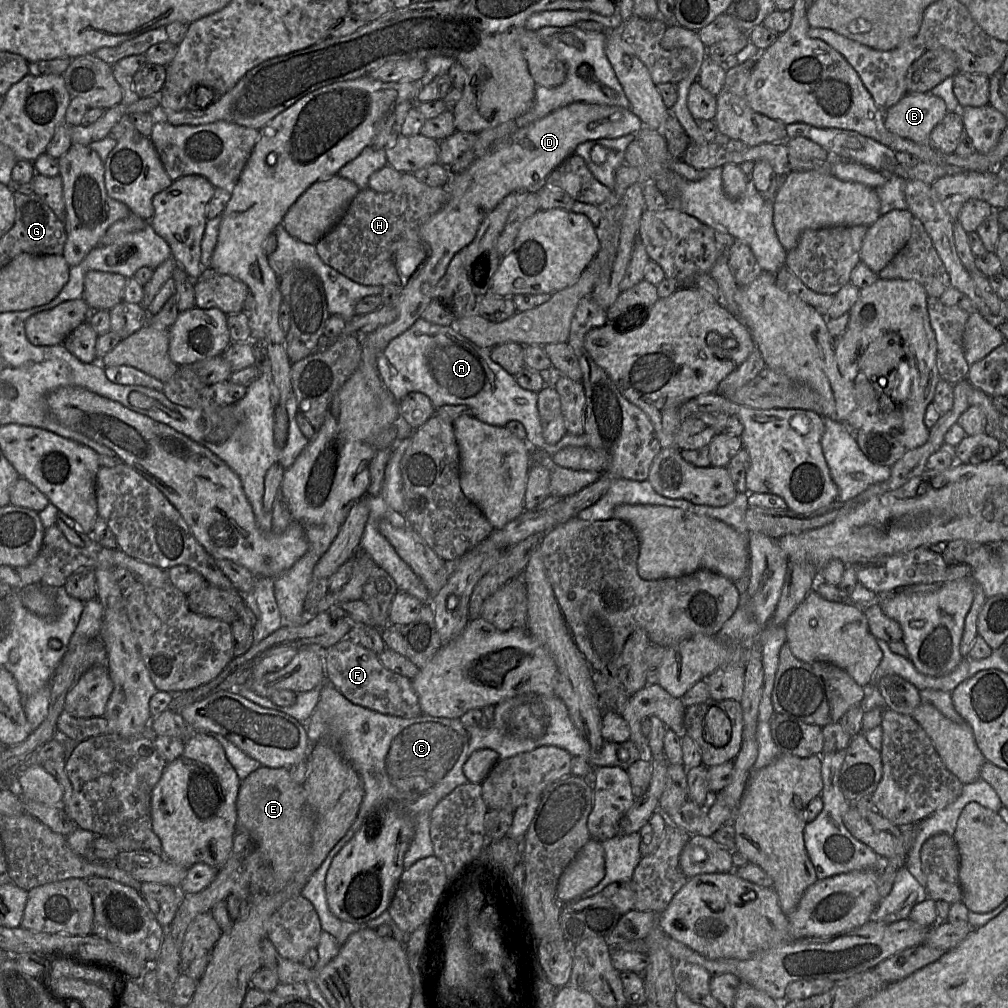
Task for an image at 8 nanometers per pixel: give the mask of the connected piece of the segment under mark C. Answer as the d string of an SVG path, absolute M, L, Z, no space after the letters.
M329 682L320 687L320 699L309 719L307 735L312 744L322 736L335 738L343 757L359 773L364 796L352 826L331 849L320 867L312 874L300 895L314 906L322 931L336 938L343 945L350 935L361 929L374 929L390 925L393 937L404 943L407 934L392 921L387 911L379 917L364 923L342 922L332 914L326 898L326 875L333 858L352 839L366 818L387 805L396 807L410 817L414 826L414 837L404 856L403 865L407 869L417 861L434 856L430 837L430 816L441 799L457 786L468 782L463 773L463 765L476 750L494 750L500 760L520 753L530 752L541 746L556 746L568 751L571 756L588 759L593 768L620 767L627 769L638 760L651 762L650 749L640 750L628 740L624 743L604 742L601 749L593 751L574 726L563 701L554 696L537 693L524 693L495 705L493 721L487 728L466 726L460 718L450 719L421 714L415 718L402 718L383 714L354 704Z

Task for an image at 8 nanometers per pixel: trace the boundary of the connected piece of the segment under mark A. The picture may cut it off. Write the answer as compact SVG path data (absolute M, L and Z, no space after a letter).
M419 318L408 330L390 341L378 358L378 370L383 383L398 402L411 392L420 392L429 397L437 410L445 405L467 405L474 417L487 424L505 427L511 420L519 421L526 430L529 446L551 457L567 446L588 445L586 433L566 433L558 443L546 443L537 407L537 392L523 389L515 376L491 359L489 349L477 346L453 326L437 325Z

